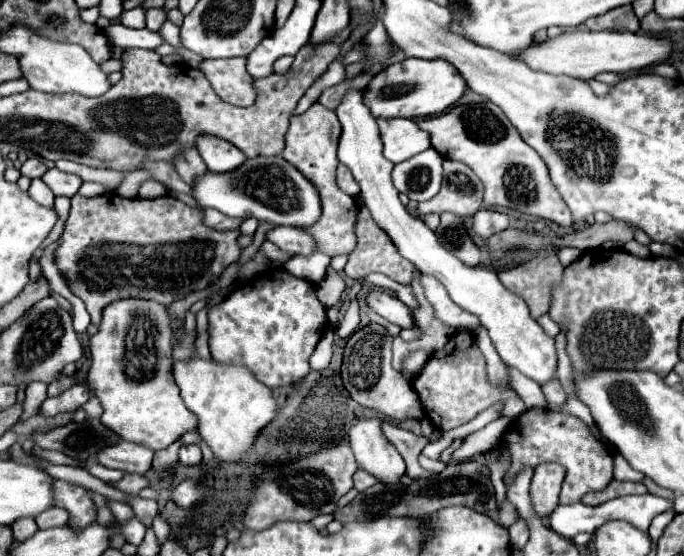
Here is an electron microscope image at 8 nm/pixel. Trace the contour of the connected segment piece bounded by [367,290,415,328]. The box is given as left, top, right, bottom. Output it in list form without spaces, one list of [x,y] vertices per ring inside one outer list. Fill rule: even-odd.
[[[371,292],[367,296],[367,304],[373,312],[387,318],[389,322],[401,326],[401,328],[415,328],[415,318],[411,314],[411,308],[405,306],[399,298],[387,294],[387,292]]]

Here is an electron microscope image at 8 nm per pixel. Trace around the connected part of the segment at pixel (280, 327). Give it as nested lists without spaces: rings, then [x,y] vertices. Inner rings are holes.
[[[277,266],[243,284],[209,310],[209,350],[217,362],[249,368],[269,388],[287,386],[311,372],[309,356],[325,328],[325,306],[317,300],[315,286]]]

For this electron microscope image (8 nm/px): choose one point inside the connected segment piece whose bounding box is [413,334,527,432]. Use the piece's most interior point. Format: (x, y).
(453, 387)

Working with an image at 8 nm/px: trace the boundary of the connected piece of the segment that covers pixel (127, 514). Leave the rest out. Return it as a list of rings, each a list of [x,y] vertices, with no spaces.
[[[107,500],[107,508],[109,508],[111,514],[115,516],[115,520],[119,520],[119,522],[125,522],[125,520],[129,520],[129,518],[133,516],[133,510],[131,510],[127,504],[123,504],[123,502]]]

